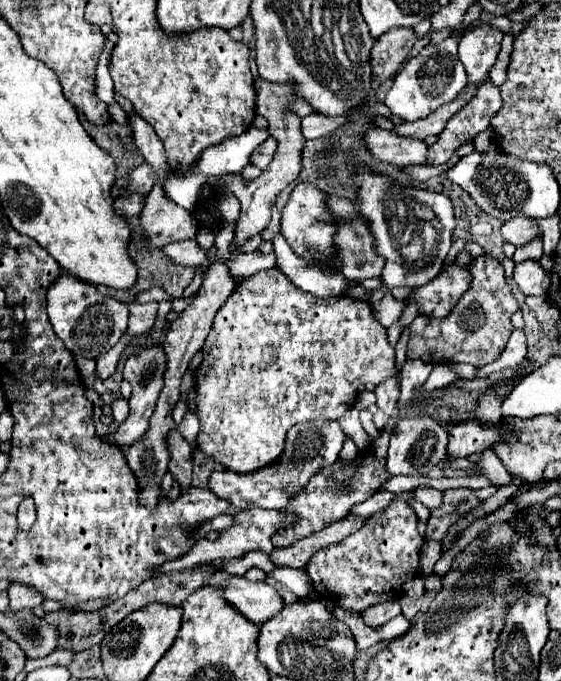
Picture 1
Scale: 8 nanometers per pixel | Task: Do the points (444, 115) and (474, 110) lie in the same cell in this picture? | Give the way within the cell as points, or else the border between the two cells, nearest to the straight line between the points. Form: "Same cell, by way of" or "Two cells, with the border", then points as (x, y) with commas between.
Two cells, with the border (439, 136), (445, 128), (447, 121), (471, 100), (474, 92), (478, 89), (478, 84)

